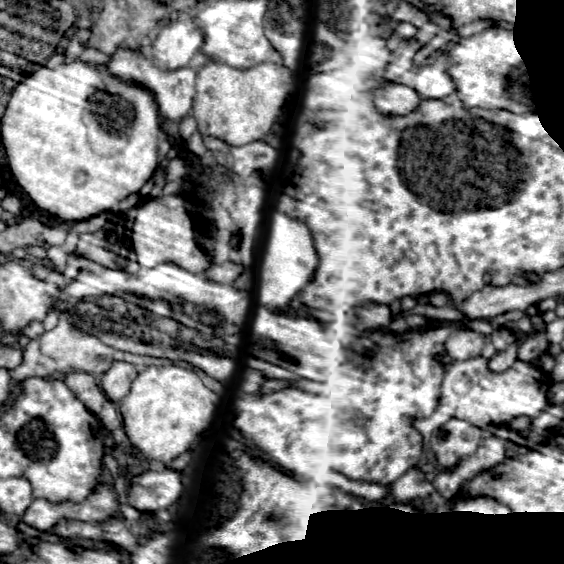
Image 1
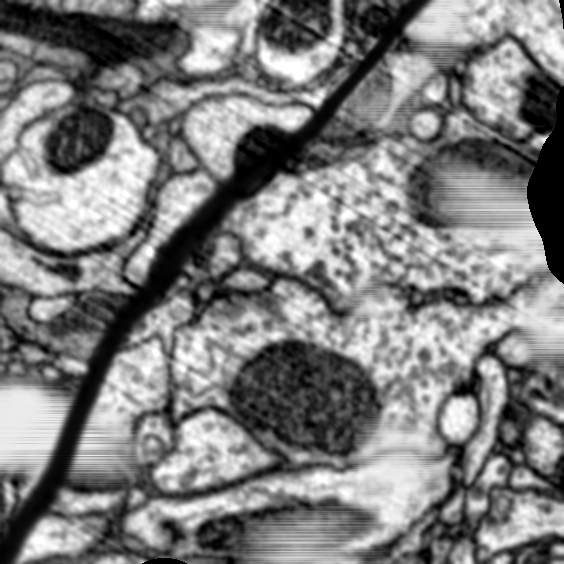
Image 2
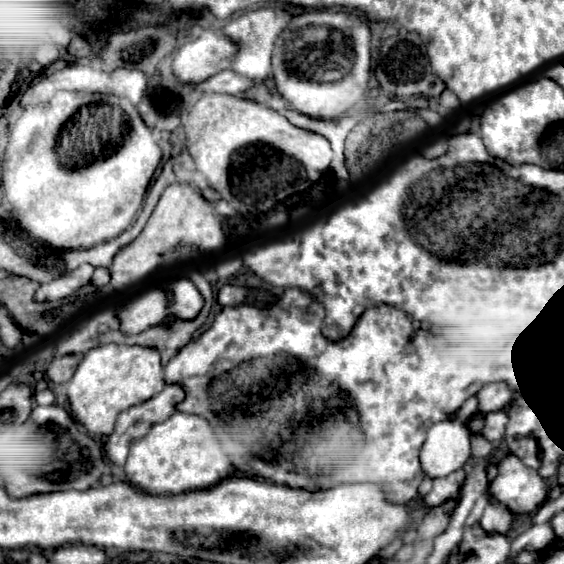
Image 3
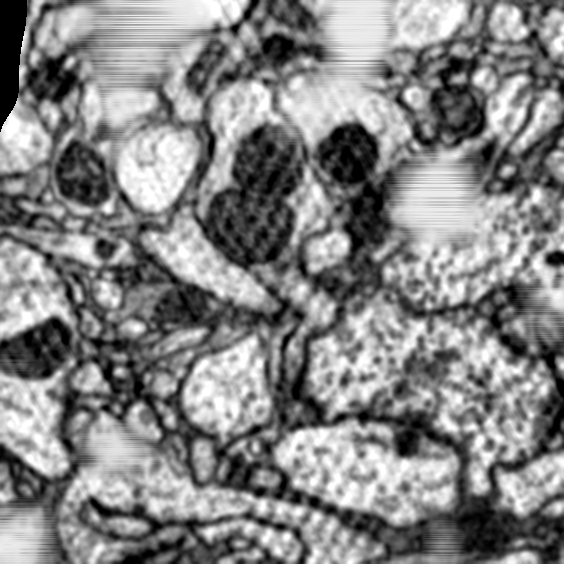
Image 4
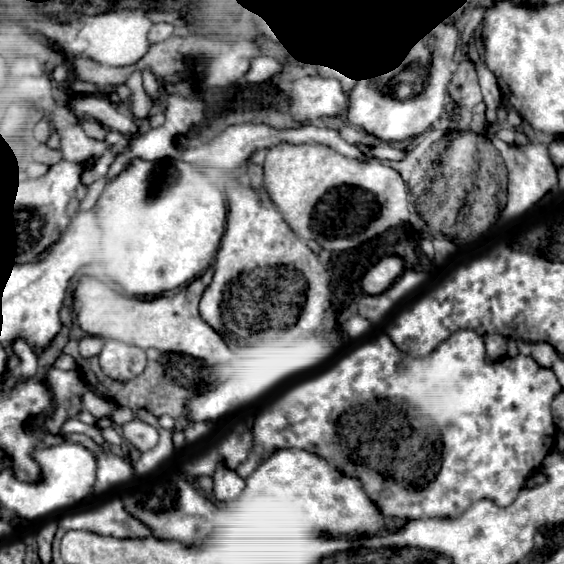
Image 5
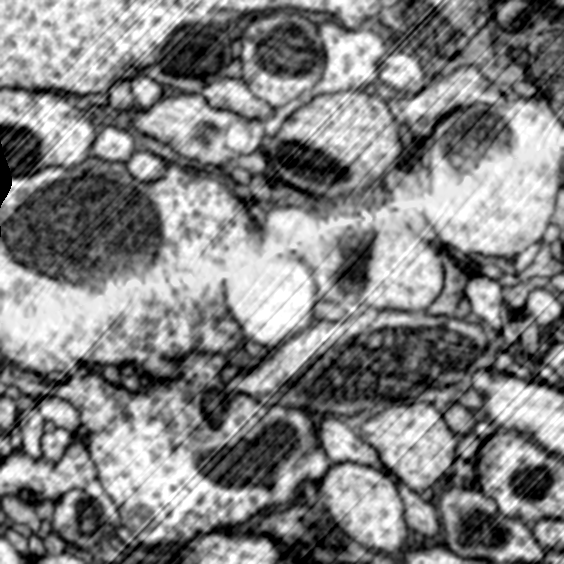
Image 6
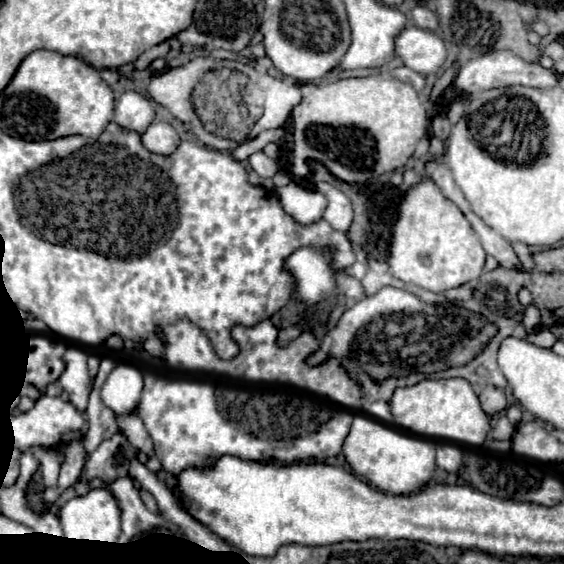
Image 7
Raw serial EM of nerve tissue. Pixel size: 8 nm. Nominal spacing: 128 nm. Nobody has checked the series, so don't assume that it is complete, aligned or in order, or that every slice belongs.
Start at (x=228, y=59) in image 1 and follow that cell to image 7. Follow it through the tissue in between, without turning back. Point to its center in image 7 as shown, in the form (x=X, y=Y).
(x=373, y=27)

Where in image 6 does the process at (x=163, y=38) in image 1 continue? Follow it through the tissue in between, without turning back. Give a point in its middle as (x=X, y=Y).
(x=398, y=71)

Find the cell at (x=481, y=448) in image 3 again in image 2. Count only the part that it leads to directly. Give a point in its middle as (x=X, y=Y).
(x=510, y=434)

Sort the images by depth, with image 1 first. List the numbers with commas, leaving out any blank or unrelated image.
1, 6, 7, 3, 2, 5, 4

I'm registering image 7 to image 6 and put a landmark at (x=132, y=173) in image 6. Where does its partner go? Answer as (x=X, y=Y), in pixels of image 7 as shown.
(x=157, y=146)

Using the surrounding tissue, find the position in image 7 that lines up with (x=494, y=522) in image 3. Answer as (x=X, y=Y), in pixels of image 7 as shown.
(x=62, y=465)

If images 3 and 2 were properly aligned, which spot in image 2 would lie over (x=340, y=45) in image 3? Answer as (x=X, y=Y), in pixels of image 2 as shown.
(x=309, y=15)

